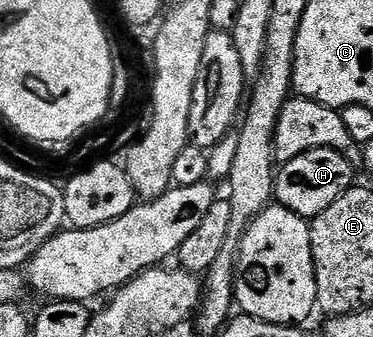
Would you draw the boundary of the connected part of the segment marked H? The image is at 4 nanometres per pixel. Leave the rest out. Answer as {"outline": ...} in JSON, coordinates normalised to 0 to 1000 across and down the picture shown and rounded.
{"outline":[[[828,442],[807,454],[794,472],[764,481],[743,504],[735,528],[735,596],[783,626],[794,638],[823,650],[853,644],[912,579],[922,579],[952,546],[952,493],[912,448],[887,442]]]}

